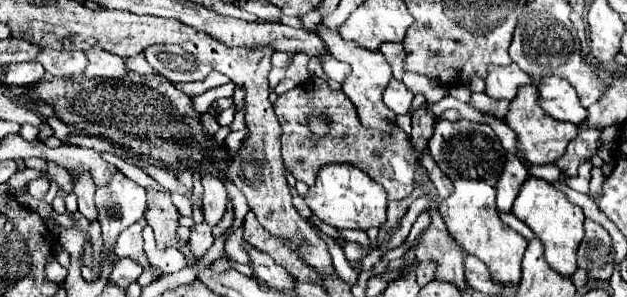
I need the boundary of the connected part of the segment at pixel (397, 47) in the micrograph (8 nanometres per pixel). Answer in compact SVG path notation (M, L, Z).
M380 43L378 51L386 57L386 61L390 63L392 71L394 71L394 79L402 79L404 71L402 71L402 59L404 59L404 49L400 43Z

